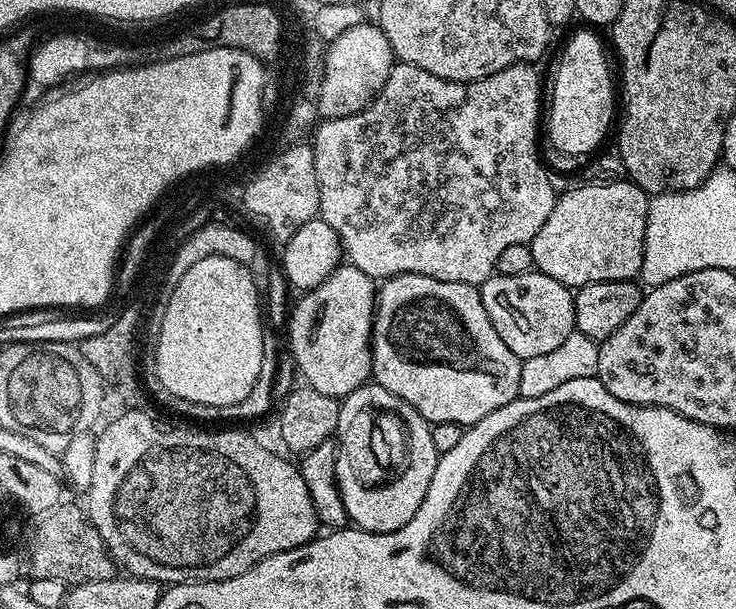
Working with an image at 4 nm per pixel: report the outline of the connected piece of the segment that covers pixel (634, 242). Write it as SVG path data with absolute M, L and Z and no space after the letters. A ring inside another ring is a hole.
M627 178L611 181L609 184L582 184L581 188L573 186L568 192L557 195L554 210L550 210L550 218L546 218L546 222L542 222L542 230L534 234L530 247L535 271L546 274L554 278L554 282L562 282L573 290L590 282L636 280L644 257L649 193L642 191Z

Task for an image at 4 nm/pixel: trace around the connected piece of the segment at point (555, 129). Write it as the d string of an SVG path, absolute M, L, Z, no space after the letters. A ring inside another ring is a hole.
M595 31L576 32L564 44L560 52L560 61L556 64L556 73L552 76L552 105L546 108L546 132L548 140L560 152L568 156L584 156L595 153L600 143L608 136L608 131L613 131L612 115L618 112L618 88L612 85L614 68L608 65L608 56L604 53L604 44L595 36Z

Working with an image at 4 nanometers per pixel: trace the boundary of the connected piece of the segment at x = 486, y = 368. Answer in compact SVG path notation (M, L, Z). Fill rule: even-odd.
M422 274L390 276L379 285L376 317L372 319L371 379L390 390L390 394L398 394L402 402L410 402L429 424L454 422L471 426L517 399L520 361L510 346L498 338L498 330L494 330L494 322L490 322L490 314L482 306L477 285L442 282Z

